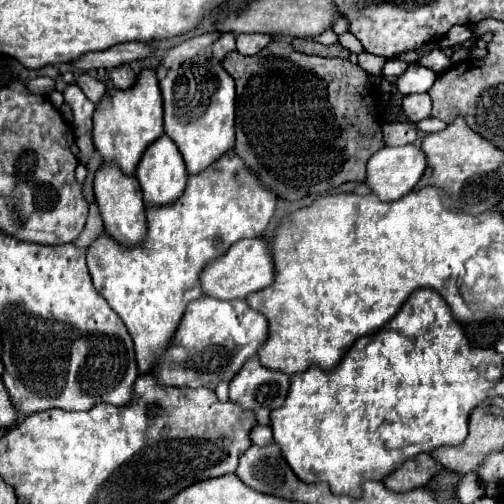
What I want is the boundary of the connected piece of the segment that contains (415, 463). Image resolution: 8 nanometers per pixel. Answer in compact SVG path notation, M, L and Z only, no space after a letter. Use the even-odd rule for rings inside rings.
M420 454L414 460L402 462L394 472L390 472L382 482L386 488L396 492L408 492L424 486L438 472L438 464L430 454Z

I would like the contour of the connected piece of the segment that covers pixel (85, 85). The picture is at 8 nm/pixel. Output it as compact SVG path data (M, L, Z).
M80 74L78 76L78 80L76 80L76 84L80 86L80 90L86 94L86 98L90 100L90 102L100 102L100 98L104 96L104 92L106 92L106 86L100 82L100 80L96 80L96 78L92 78L90 74Z

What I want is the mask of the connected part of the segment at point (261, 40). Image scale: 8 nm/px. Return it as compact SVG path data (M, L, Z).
M238 34L236 36L236 50L244 56L254 56L260 52L274 36L270 34Z

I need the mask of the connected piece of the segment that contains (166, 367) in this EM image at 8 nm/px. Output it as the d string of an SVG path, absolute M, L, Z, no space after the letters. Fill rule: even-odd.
M208 296L192 300L180 320L172 344L168 344L168 350L152 366L150 374L158 378L160 384L186 388L204 386L214 390L218 382L230 382L242 364L258 352L266 342L266 326L266 318L252 310L244 300L216 300Z

